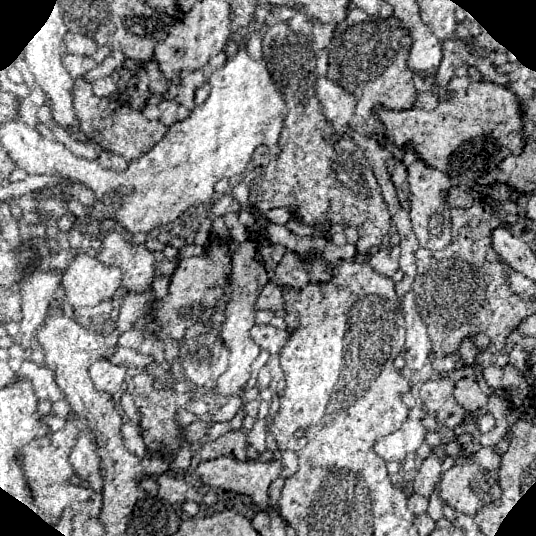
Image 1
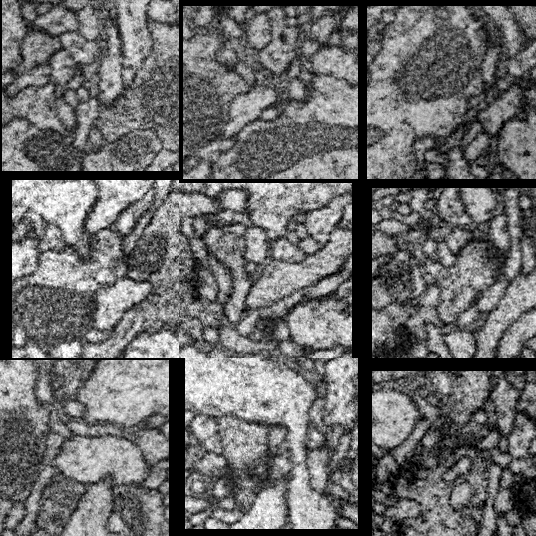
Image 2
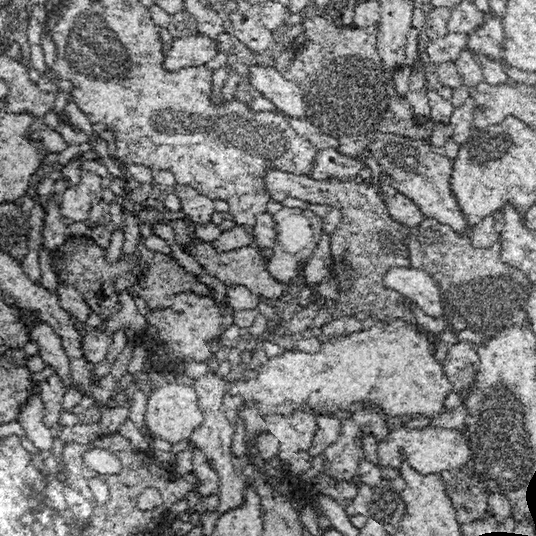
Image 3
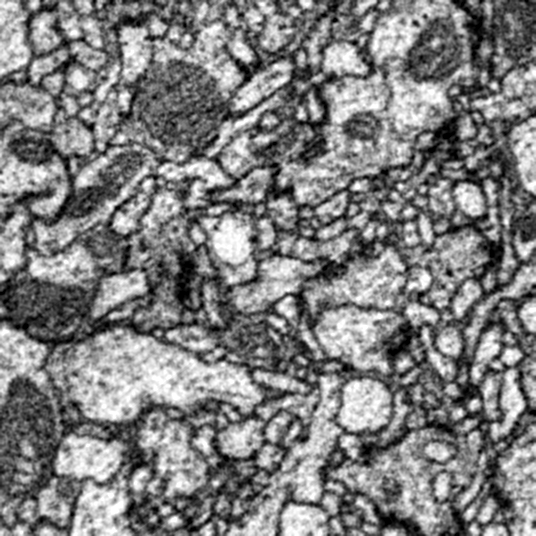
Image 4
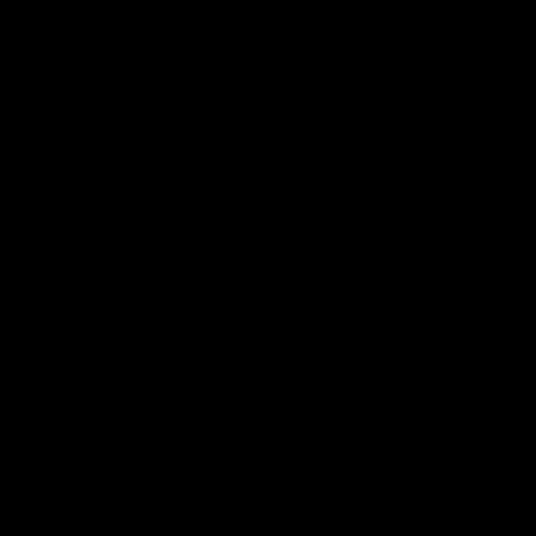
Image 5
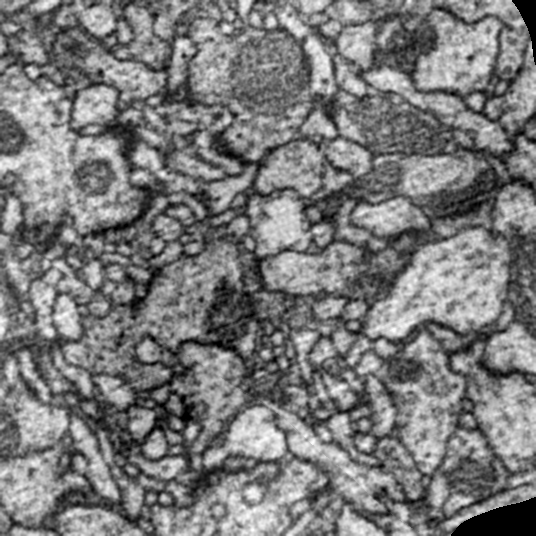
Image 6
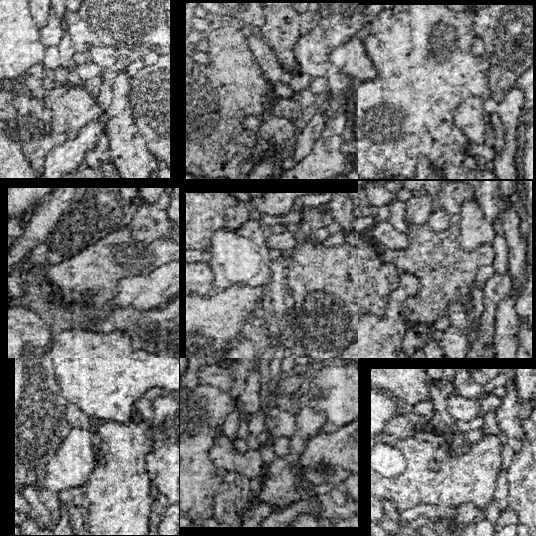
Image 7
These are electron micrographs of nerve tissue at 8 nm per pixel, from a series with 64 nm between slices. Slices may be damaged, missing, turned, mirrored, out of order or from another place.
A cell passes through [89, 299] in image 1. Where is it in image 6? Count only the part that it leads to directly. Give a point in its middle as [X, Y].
[254, 434]

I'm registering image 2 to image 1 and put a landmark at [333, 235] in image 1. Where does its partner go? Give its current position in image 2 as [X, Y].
[196, 237]

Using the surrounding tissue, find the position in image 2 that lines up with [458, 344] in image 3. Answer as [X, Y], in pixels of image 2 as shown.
[81, 352]

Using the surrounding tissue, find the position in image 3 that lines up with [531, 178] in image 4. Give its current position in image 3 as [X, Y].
[12, 185]

